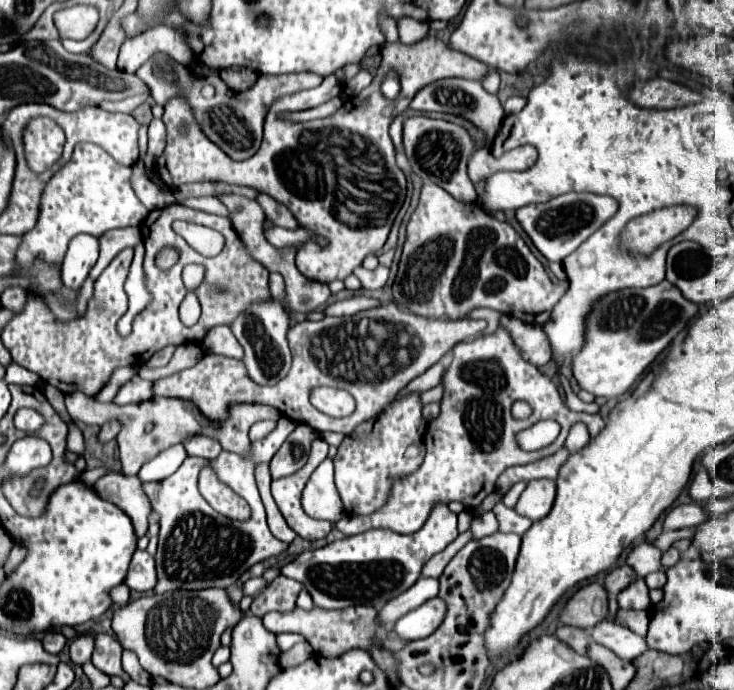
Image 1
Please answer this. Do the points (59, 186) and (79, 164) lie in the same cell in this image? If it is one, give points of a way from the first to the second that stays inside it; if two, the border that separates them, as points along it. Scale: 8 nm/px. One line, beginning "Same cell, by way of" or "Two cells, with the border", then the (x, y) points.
Same cell, by way of (69, 174)

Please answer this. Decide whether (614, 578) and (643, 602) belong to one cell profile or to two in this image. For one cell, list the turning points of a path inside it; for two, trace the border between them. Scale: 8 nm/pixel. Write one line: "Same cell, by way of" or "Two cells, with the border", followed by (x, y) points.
Two cells, with the border (616, 597), (620, 593), (622, 593), (623, 590), (626, 590), (633, 582), (638, 581), (638, 577)

